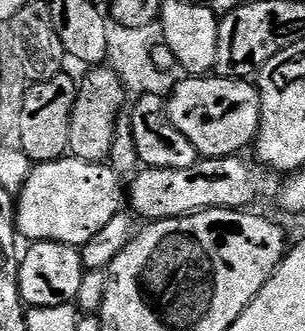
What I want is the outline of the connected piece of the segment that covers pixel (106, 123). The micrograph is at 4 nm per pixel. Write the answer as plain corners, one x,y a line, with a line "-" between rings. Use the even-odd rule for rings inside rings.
94,66
87,72
90,73
78,84
78,97
72,110
69,155
75,156
77,160
102,162
109,157
112,150
112,134
121,113
118,111
128,99
128,93
122,83
122,77
113,68

